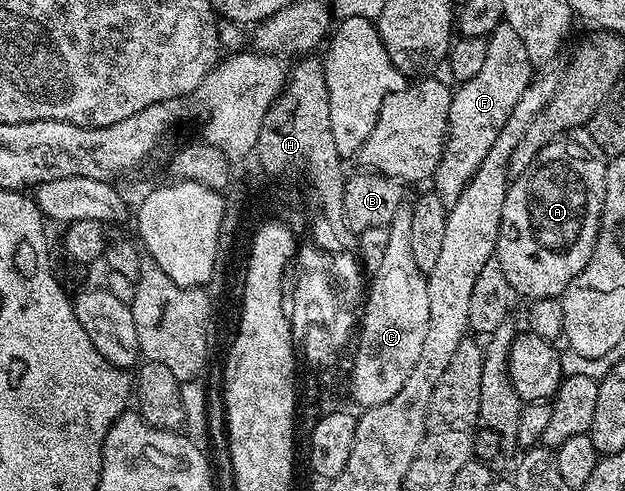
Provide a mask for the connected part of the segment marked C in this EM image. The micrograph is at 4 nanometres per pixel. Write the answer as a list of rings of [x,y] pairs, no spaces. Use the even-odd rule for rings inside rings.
[[[404,205],[390,223],[388,249],[380,269],[372,273],[370,292],[364,301],[370,304],[366,334],[362,334],[362,351],[355,357],[348,384],[349,397],[358,396],[370,407],[392,401],[396,393],[408,381],[408,373],[420,361],[420,349],[424,345],[424,333],[428,333],[428,285],[427,272],[420,270],[412,258],[412,213]]]

